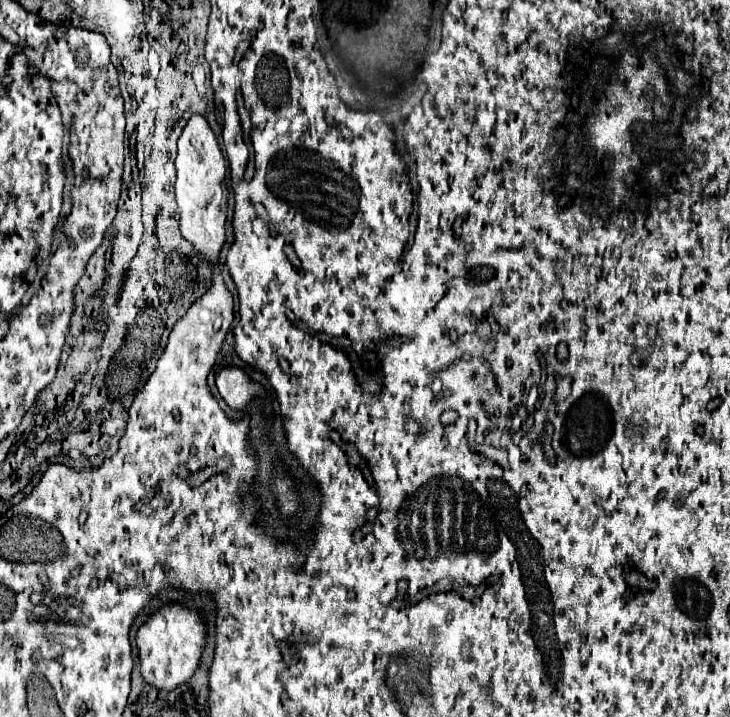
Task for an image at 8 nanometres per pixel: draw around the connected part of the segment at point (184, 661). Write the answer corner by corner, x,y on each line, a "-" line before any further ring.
169,604
153,616
155,624
153,620
147,620
136,636
136,647
139,648
141,658
141,674
149,686
157,690
173,690
187,678
191,678
197,668
201,646
205,640
205,624
199,620
197,610
187,610
179,604

